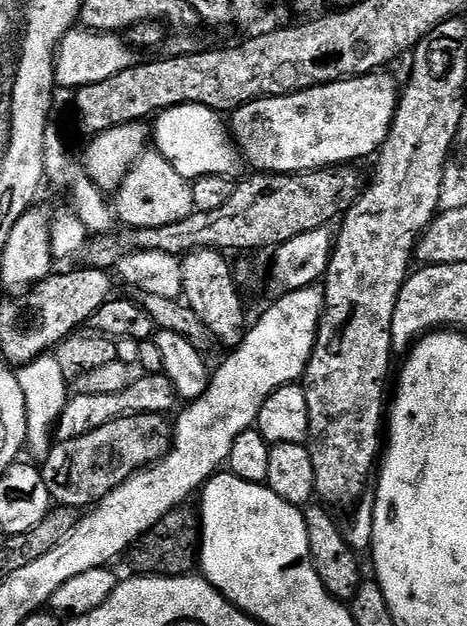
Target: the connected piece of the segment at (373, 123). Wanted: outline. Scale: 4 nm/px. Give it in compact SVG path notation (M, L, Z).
M375 71L365 73L363 77L348 77L344 81L324 83L288 95L249 101L229 114L228 128L245 164L259 173L311 173L314 169L346 167L365 157L373 158L381 150L394 125L399 98L400 85L386 71Z

